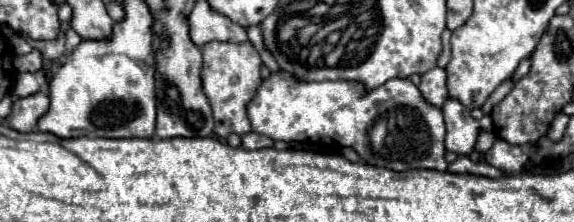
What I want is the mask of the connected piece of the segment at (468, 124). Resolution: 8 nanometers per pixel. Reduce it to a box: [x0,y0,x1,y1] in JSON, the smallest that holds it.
[441,97,493,155]

